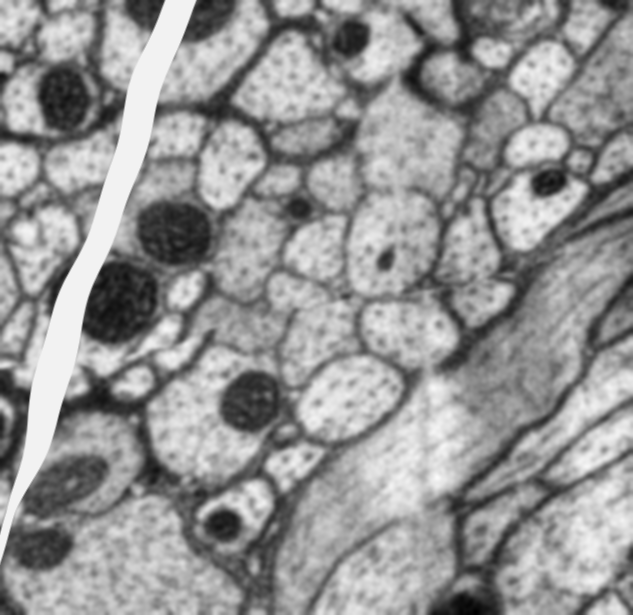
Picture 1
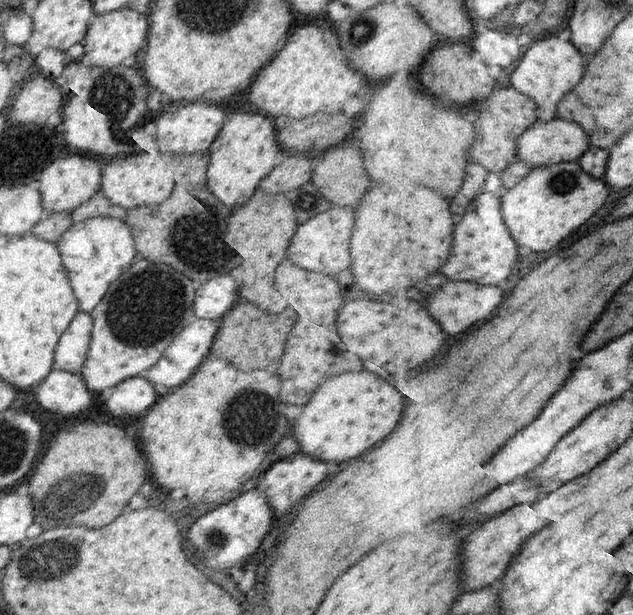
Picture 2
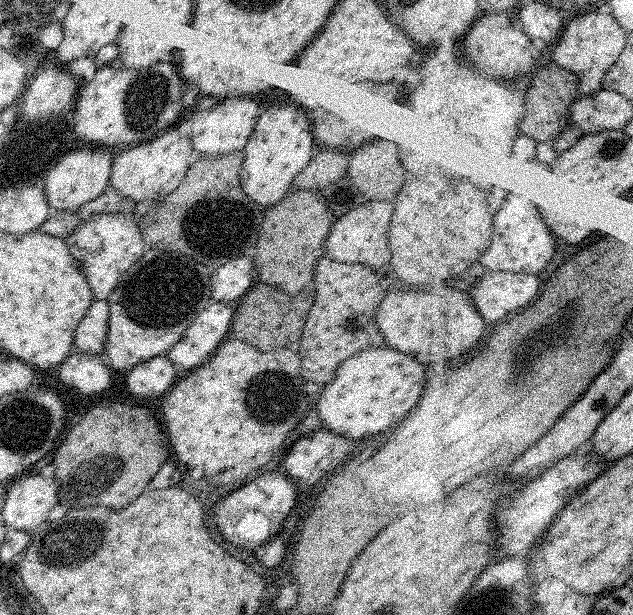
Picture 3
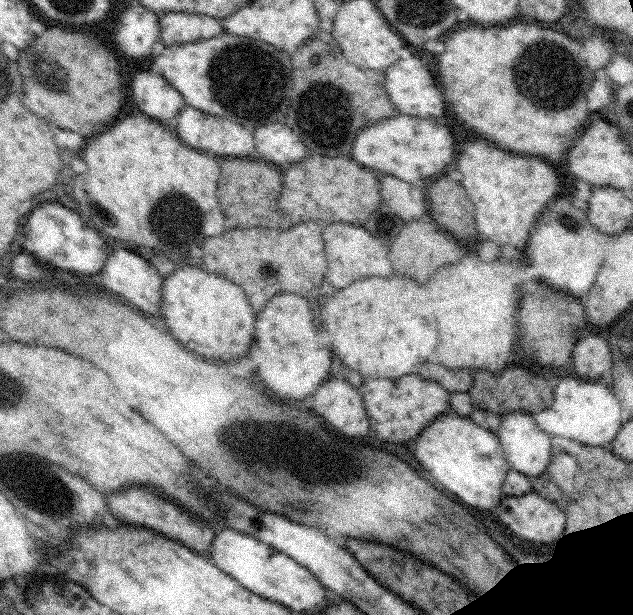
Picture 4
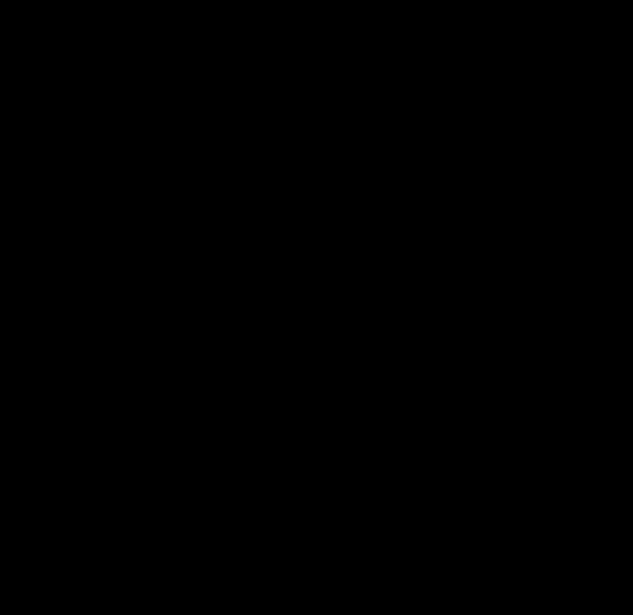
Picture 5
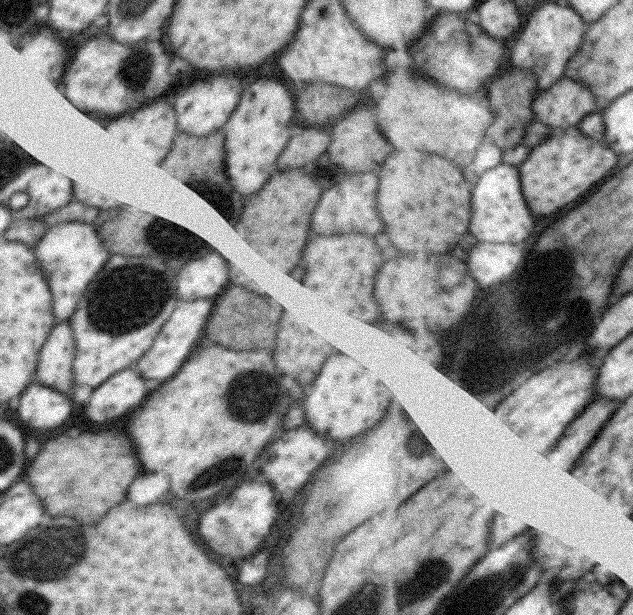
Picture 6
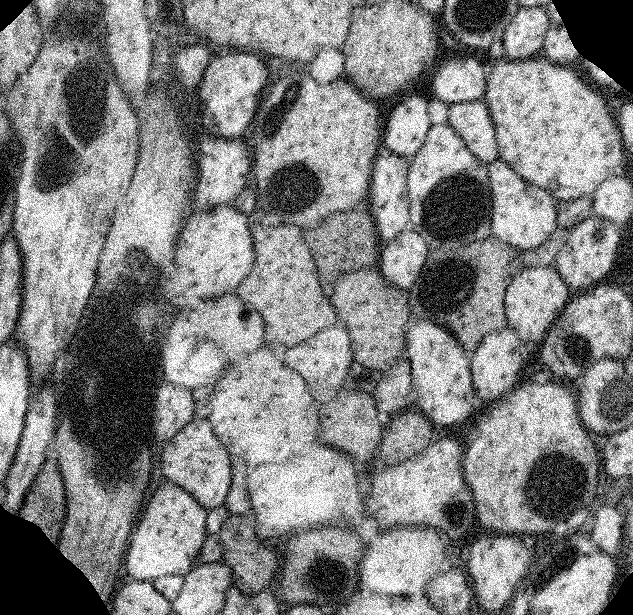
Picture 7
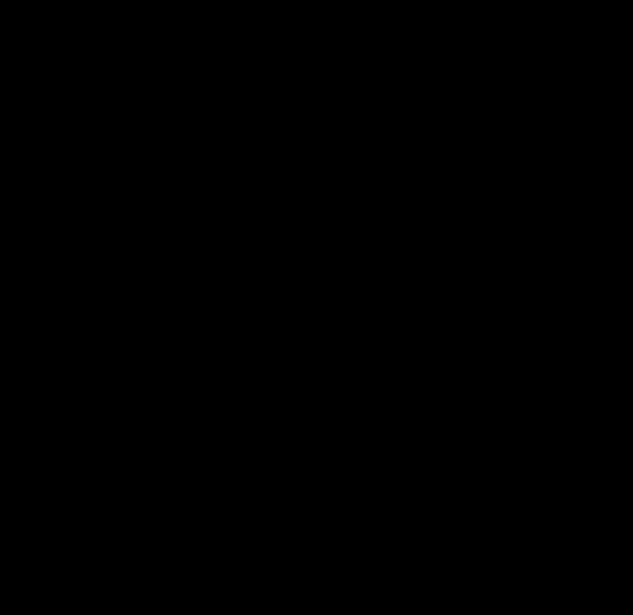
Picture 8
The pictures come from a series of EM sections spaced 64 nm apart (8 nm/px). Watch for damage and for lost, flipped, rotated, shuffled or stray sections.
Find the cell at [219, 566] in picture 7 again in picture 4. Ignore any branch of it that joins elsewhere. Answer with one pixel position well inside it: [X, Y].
[527, 451]

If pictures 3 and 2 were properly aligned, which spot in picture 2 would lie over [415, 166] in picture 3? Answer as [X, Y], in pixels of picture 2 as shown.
[381, 175]

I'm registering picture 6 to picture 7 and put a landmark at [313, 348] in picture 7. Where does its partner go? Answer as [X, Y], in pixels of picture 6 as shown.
[353, 223]

